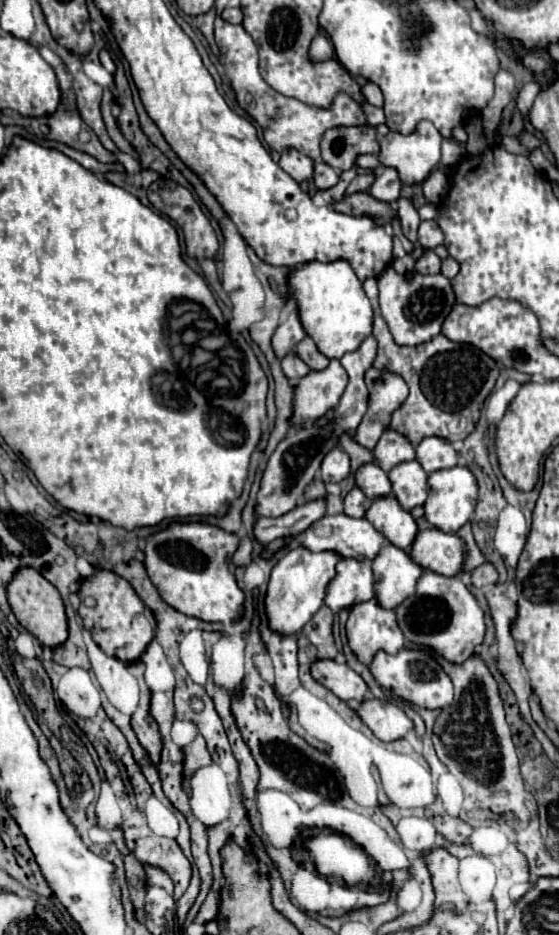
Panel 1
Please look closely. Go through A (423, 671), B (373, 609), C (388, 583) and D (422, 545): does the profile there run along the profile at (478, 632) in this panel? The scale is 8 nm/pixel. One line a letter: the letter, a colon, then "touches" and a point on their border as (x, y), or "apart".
A: touches (422, 648)
B: touches (400, 627)
C: touches (414, 591)
D: touches (440, 574)

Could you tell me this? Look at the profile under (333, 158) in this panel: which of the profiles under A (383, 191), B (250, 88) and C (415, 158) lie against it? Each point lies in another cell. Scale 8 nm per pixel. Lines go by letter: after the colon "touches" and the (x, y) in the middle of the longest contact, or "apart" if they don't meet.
A: apart
B: touches (335, 128)
C: touches (379, 146)

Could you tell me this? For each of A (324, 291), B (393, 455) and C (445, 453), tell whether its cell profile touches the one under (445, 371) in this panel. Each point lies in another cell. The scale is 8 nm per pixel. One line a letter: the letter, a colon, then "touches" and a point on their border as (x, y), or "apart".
A: touches (372, 321)
B: touches (403, 435)
C: touches (436, 436)

